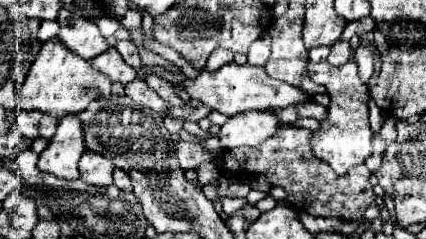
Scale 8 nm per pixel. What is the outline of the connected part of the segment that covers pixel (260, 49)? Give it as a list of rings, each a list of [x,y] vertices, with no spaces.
[[[263,34],[263,38],[259,38],[251,50],[247,52],[247,64],[253,66],[265,66],[265,62],[271,56],[271,38],[267,34]]]

